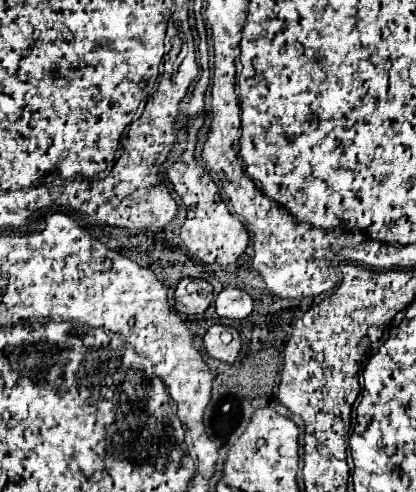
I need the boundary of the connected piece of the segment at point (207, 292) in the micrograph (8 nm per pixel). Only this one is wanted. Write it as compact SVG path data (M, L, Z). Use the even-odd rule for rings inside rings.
M184 277L176 285L174 301L176 309L184 315L200 315L212 303L212 285L206 279L192 279Z

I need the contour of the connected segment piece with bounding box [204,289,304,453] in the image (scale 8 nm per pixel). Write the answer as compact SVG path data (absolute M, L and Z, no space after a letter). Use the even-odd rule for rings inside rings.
M250 289L248 291L254 299L254 311L250 313L250 317L246 317L244 321L240 321L240 339L242 339L242 353L240 357L236 357L236 361L230 363L218 363L216 365L216 373L214 373L214 389L212 389L212 399L204 411L204 425L206 425L206 433L208 437L216 443L220 453L228 451L228 445L232 445L242 431L246 429L252 413L256 407L264 407L264 405L272 405L276 401L276 393L278 393L278 383L280 383L280 371L282 371L282 357L284 357L284 345L292 335L294 323L296 319L302 317L302 301L288 301L288 299L280 299L274 297L272 293L264 291L264 289Z

